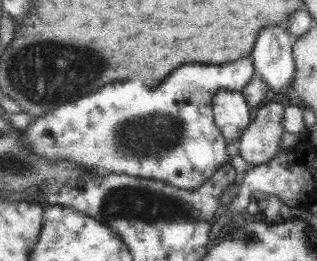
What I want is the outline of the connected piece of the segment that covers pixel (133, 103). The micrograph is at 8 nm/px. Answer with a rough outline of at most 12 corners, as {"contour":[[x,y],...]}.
{"contour":[[254,65],[108,83],[22,130],[30,153],[195,189],[226,163],[220,90]]}

